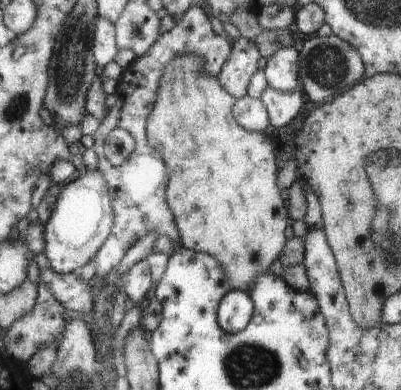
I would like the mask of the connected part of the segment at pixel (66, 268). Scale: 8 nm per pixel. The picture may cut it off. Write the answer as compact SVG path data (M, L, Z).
M90 168L86 174L78 177L75 181L62 185L46 229L46 254L54 270L63 274L80 271L85 264L90 264L92 260L95 260L100 248L110 238L110 234L114 230L114 202L112 202L114 196L112 196L112 190L108 188L108 178L101 168L96 168L96 170Z

